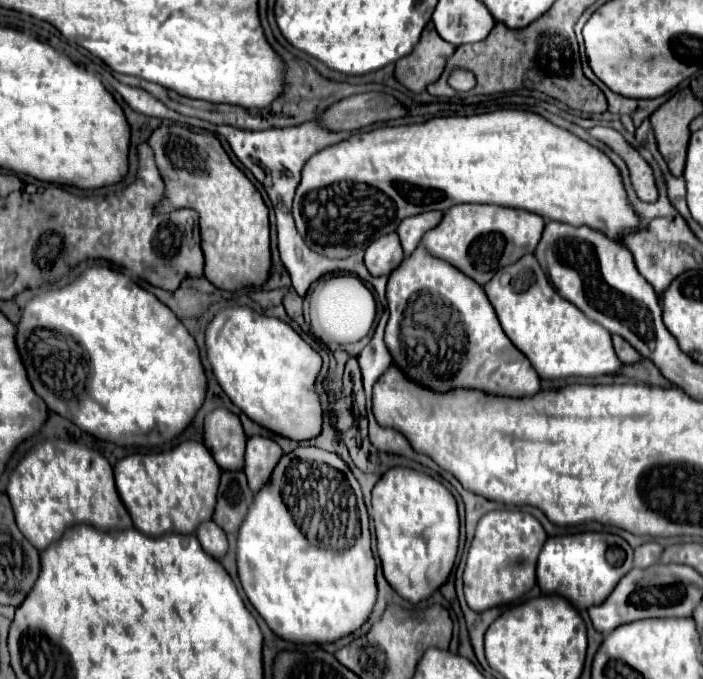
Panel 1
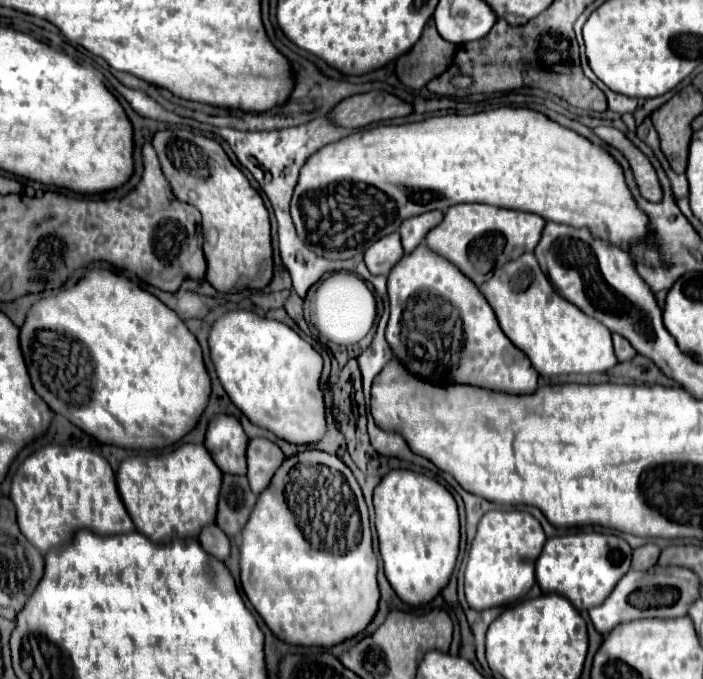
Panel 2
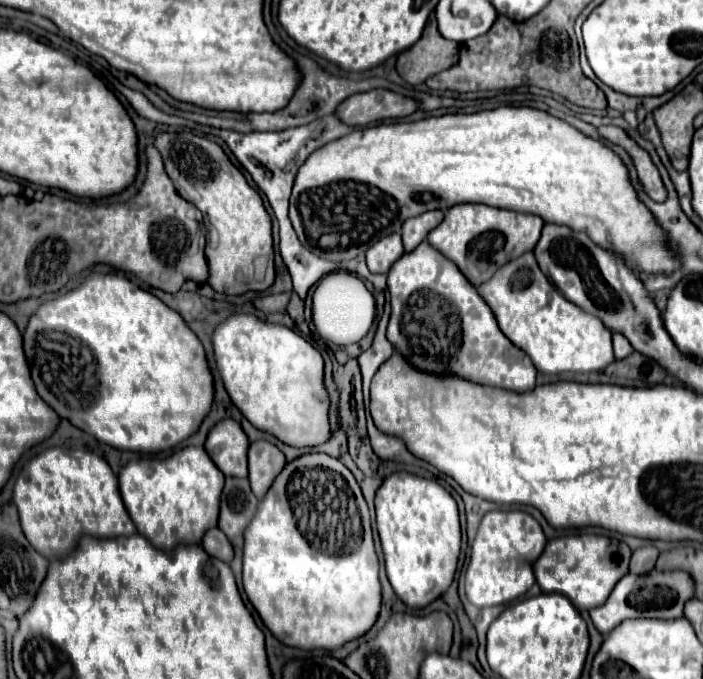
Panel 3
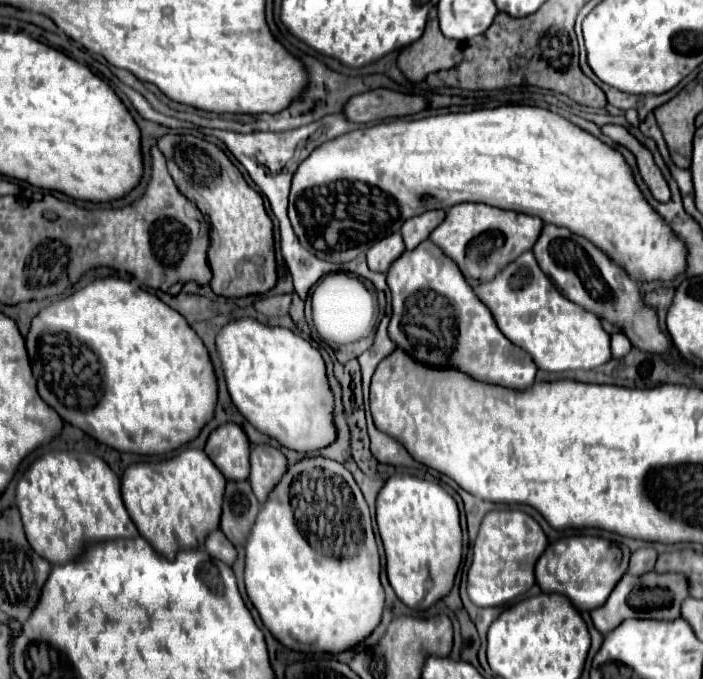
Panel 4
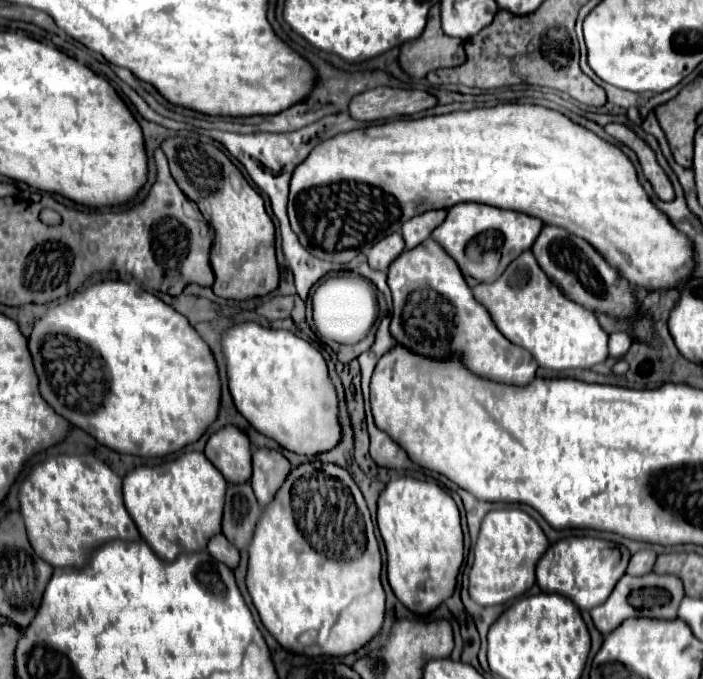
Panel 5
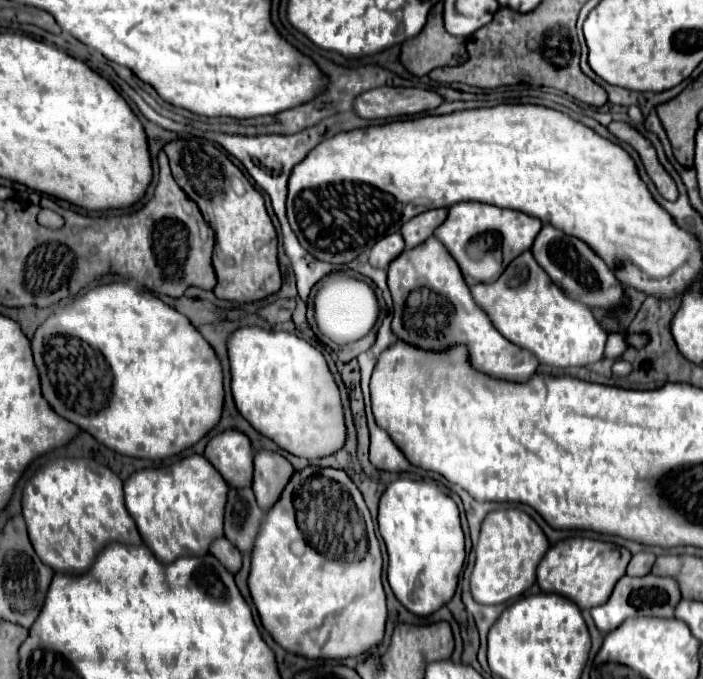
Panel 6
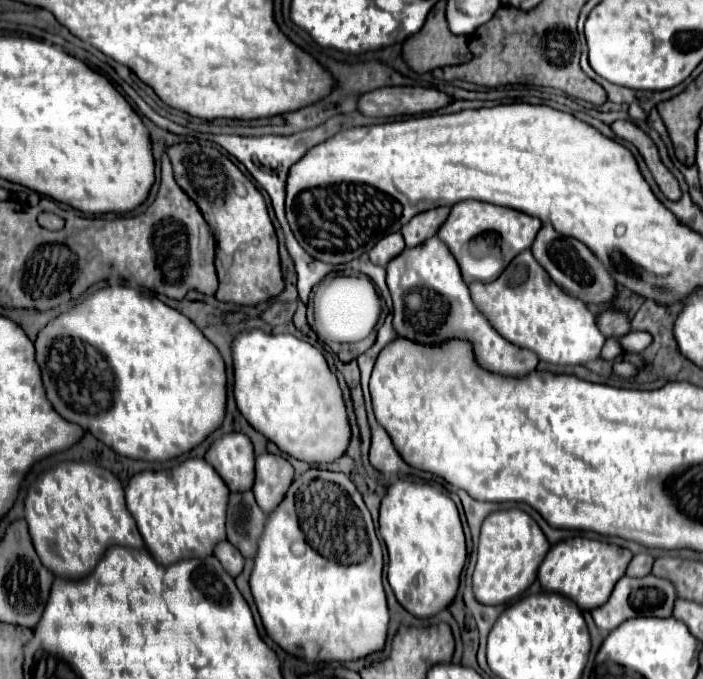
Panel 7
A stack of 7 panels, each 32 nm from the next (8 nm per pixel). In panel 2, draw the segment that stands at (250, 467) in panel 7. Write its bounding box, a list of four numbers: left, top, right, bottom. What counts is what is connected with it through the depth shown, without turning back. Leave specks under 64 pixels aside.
[204,412,248,472]

